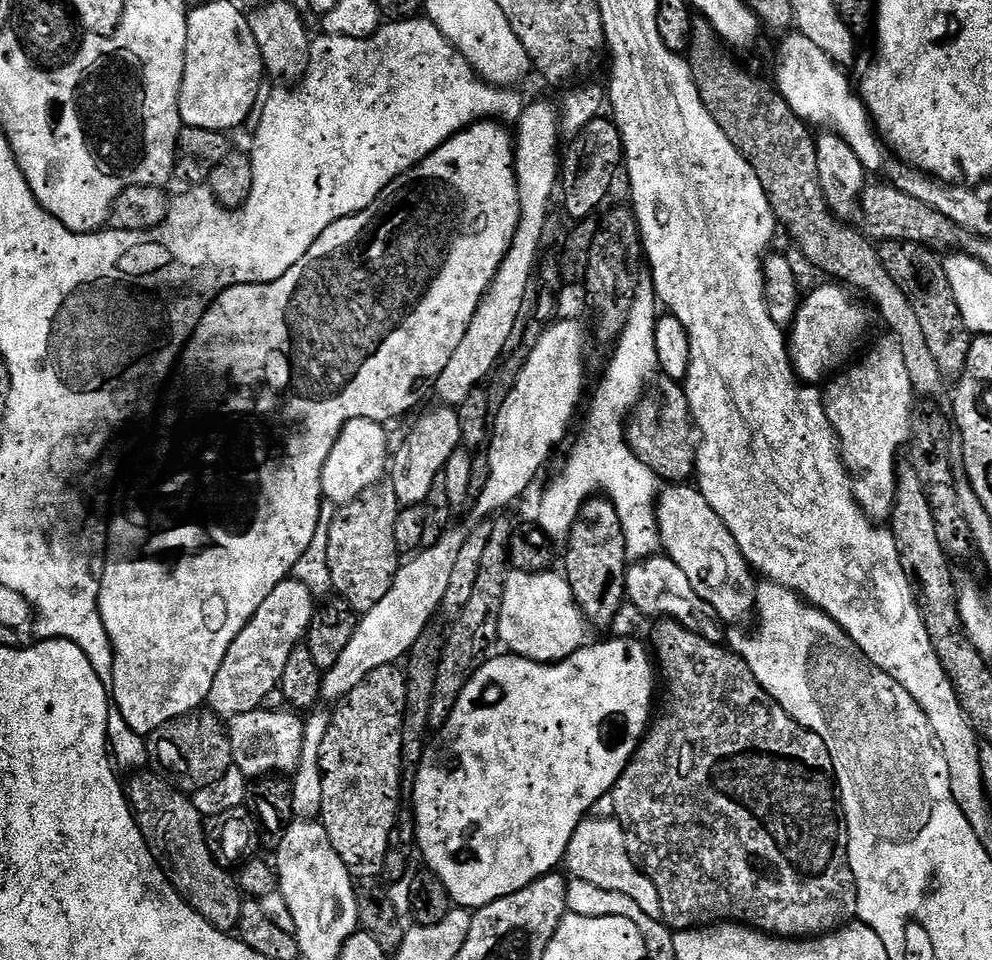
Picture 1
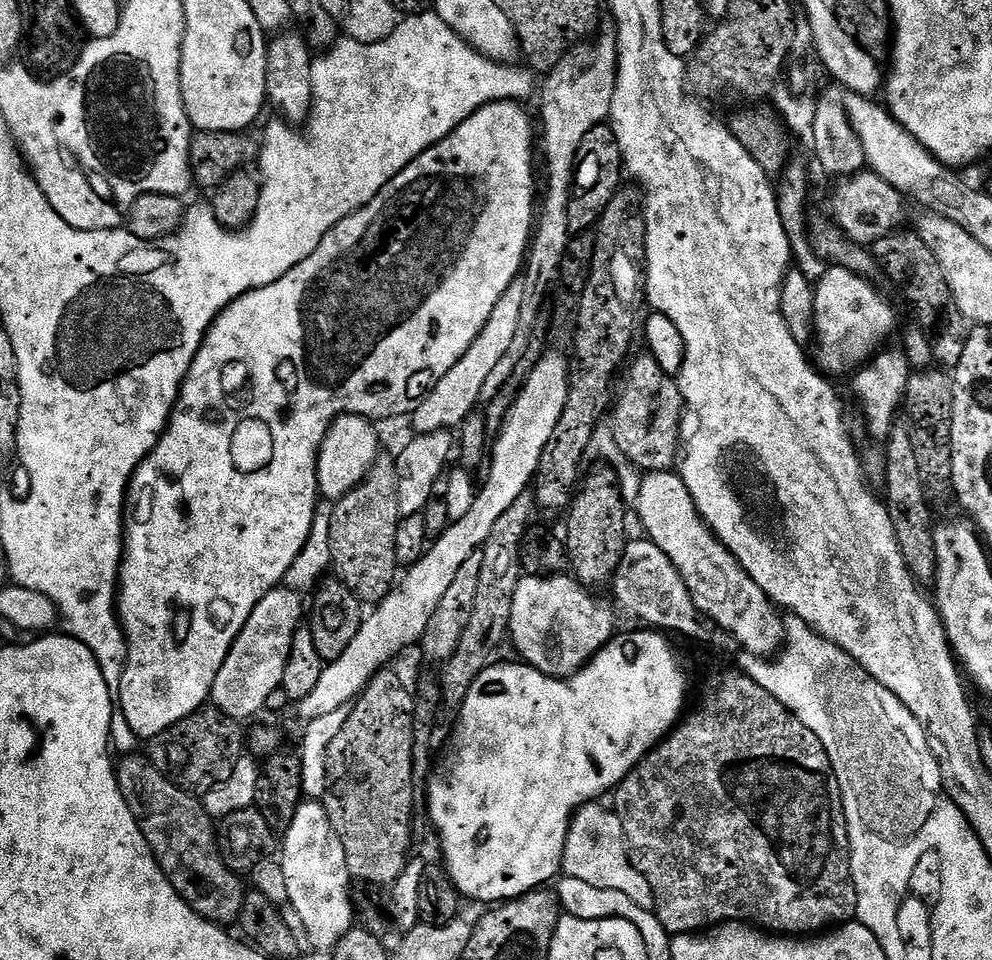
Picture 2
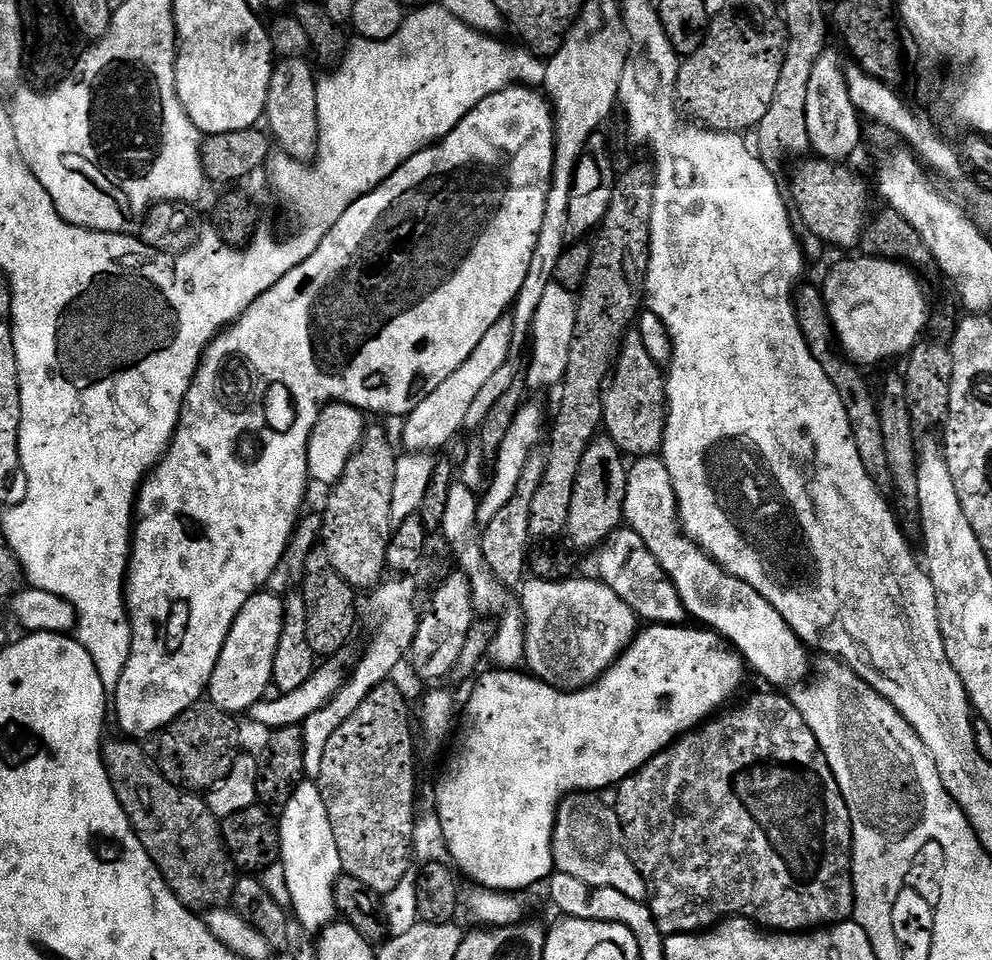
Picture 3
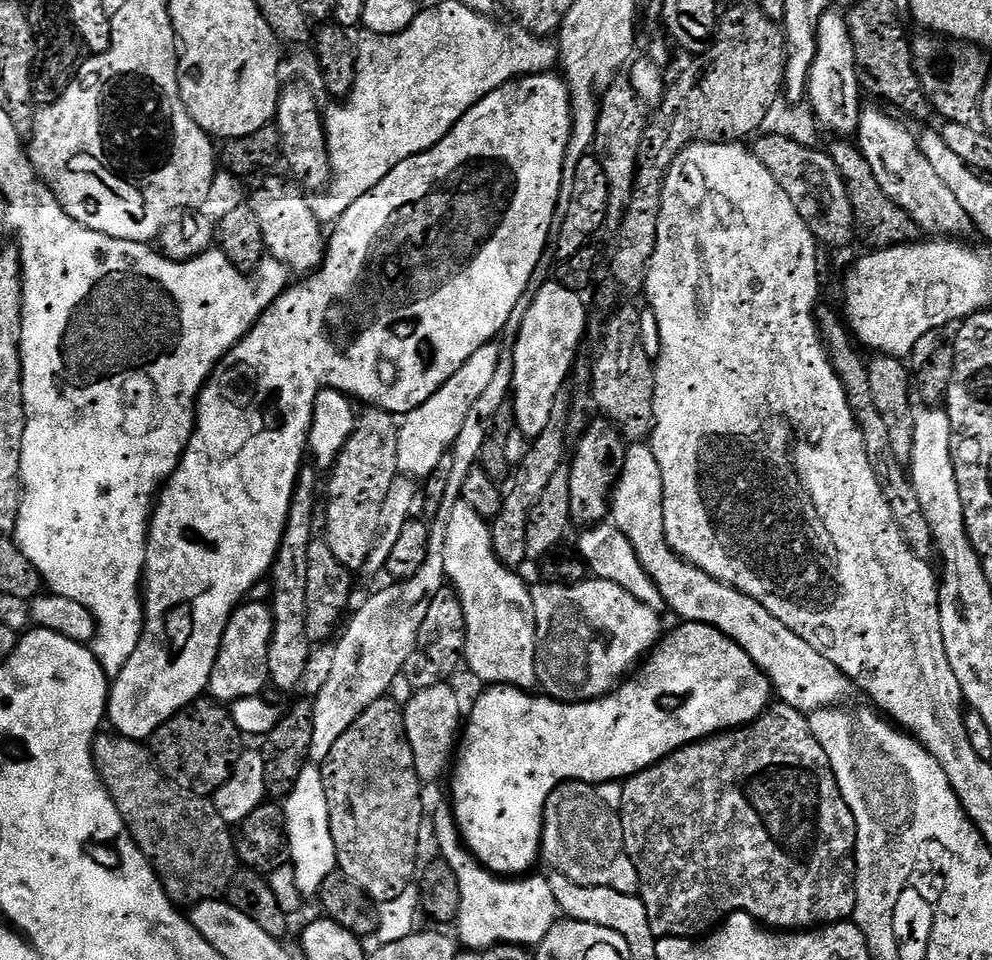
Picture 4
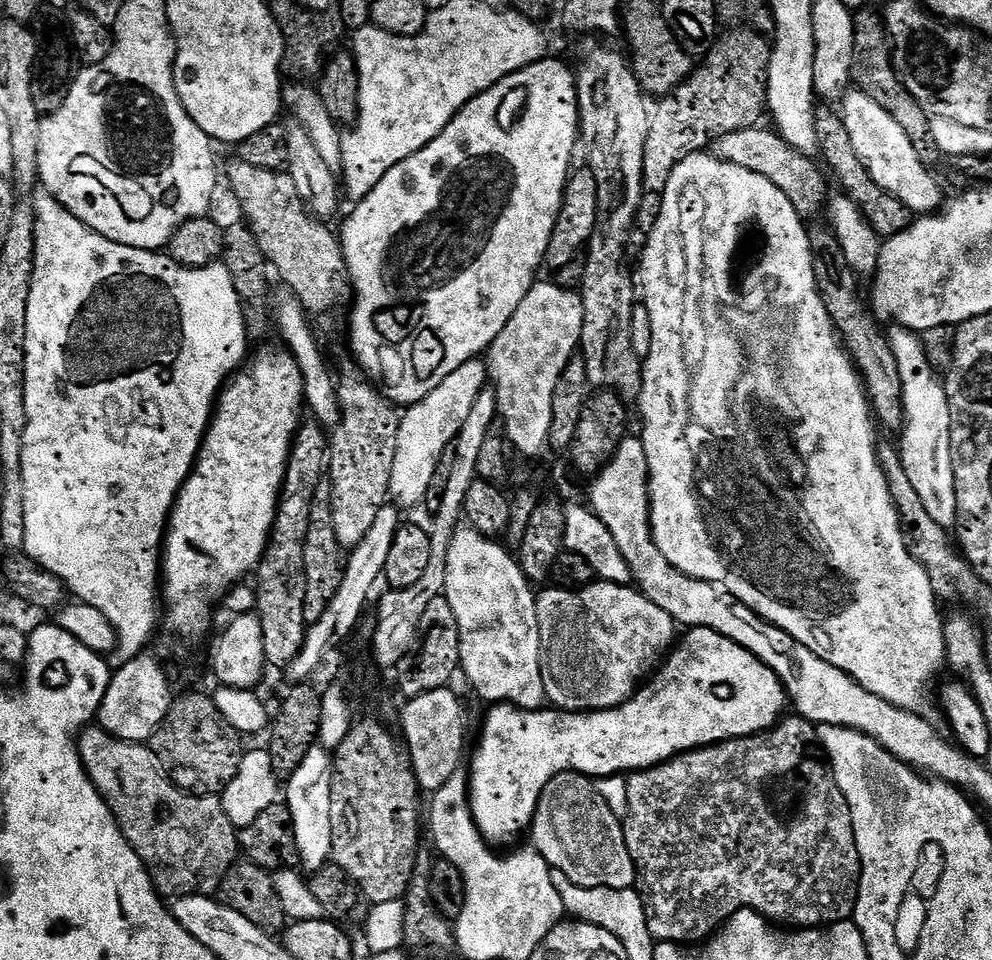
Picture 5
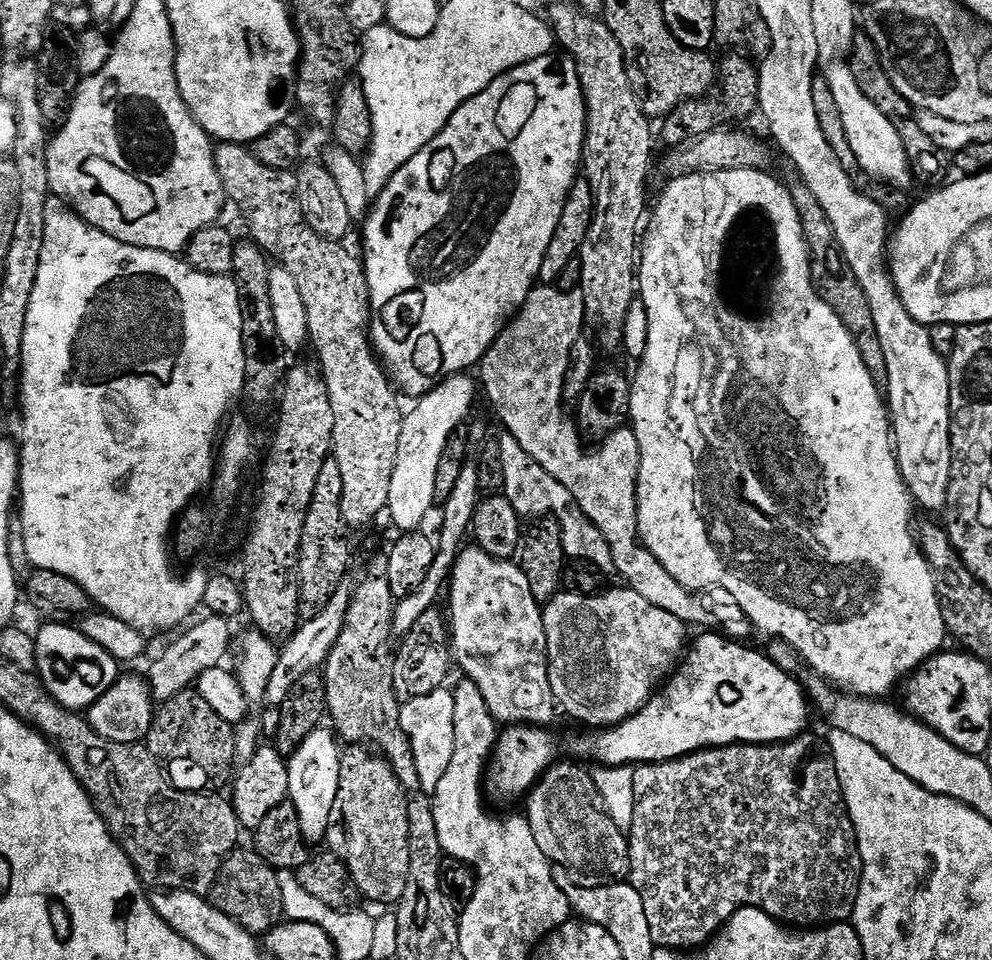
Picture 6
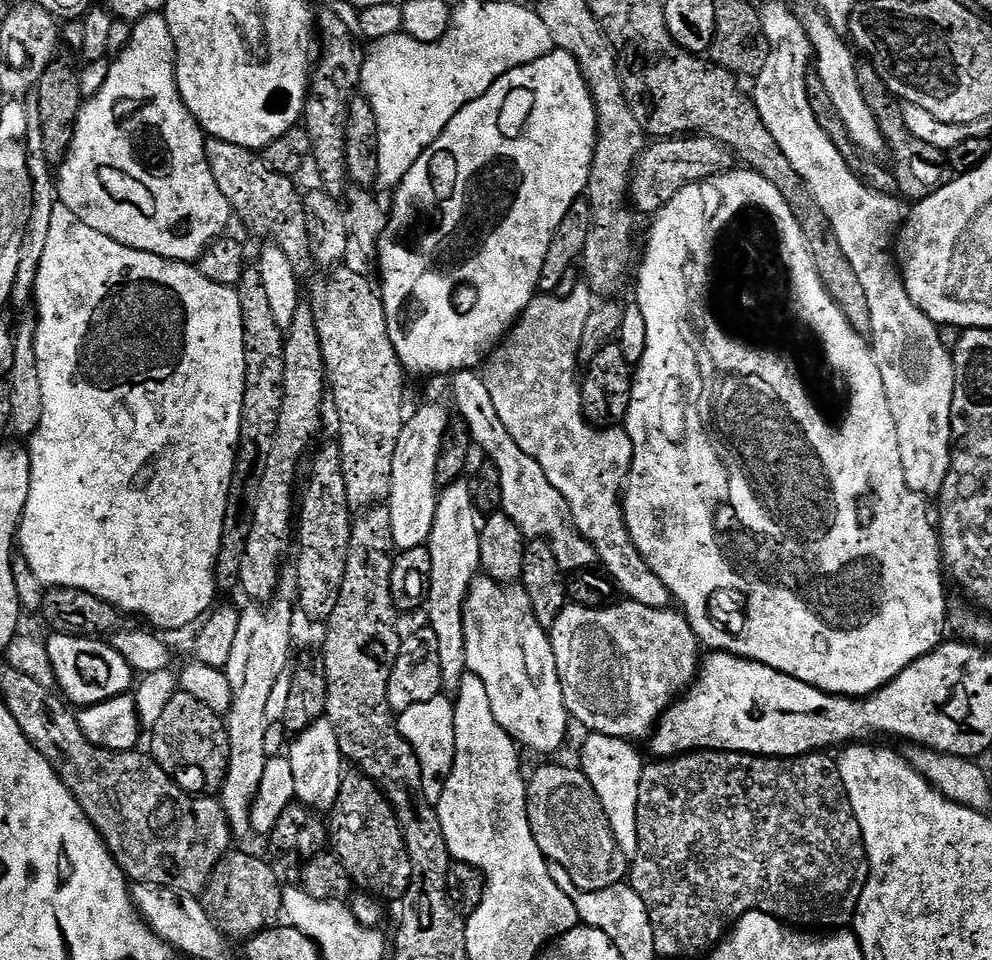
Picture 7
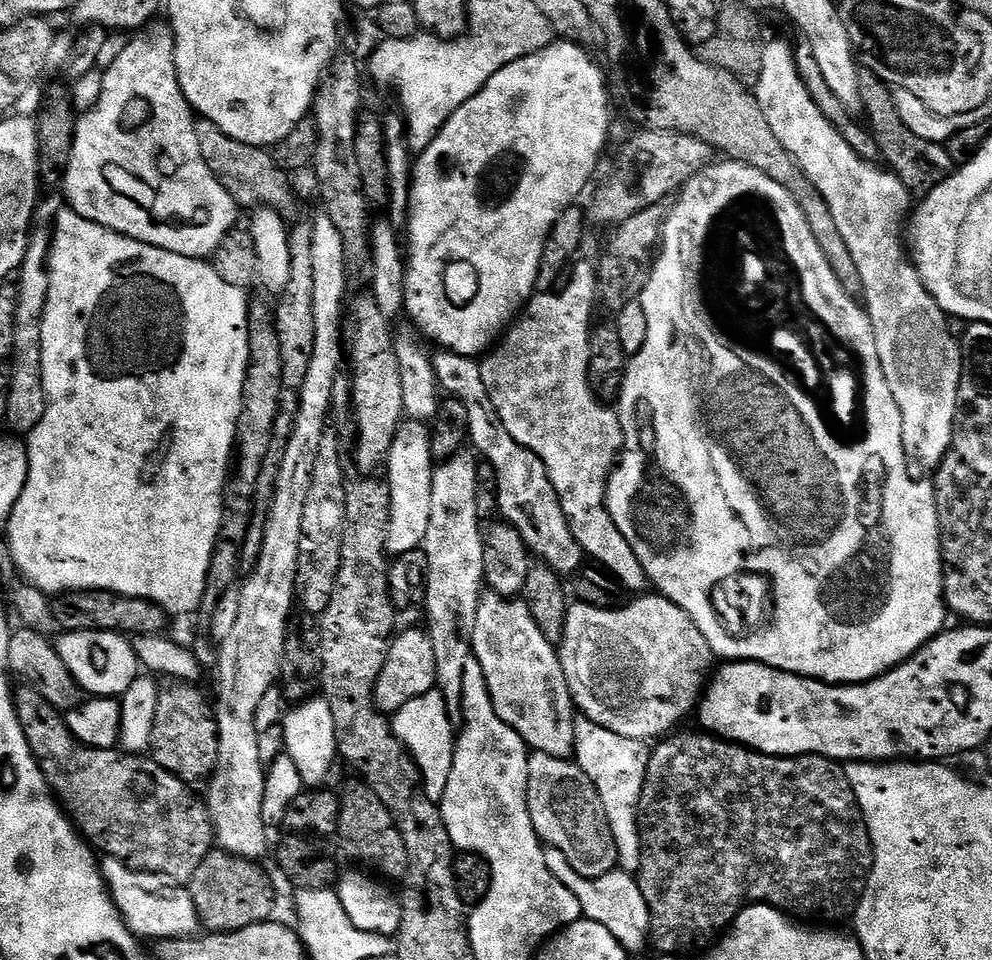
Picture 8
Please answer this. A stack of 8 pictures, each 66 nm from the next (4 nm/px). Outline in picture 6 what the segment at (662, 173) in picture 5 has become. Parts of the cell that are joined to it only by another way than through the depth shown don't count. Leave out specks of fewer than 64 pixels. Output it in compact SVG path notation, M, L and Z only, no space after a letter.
M728 54L718 64L718 89L720 88L720 100L713 98L689 98L663 121L664 140L668 146L679 146L689 138L704 136L713 131L717 126L725 122L736 122L743 116L757 111L760 102L760 73L757 65L747 55Z

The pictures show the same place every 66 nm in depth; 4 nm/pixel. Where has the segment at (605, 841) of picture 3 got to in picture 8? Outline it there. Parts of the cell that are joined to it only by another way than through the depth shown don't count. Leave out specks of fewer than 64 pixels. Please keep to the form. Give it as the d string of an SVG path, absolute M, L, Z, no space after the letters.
M532 752L528 757L528 809L541 841L562 850L579 876L593 880L617 871L618 852L602 798L579 764L563 756Z

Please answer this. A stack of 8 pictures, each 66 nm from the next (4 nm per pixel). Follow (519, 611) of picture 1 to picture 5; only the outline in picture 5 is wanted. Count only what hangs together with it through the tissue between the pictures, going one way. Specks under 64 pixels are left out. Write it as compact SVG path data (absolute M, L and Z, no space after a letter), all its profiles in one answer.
M593 582L586 588L575 590L548 586L537 595L536 609L547 703L561 712L601 712L624 704L667 657L678 636L676 621L662 610L662 606L654 606L654 602L635 587L622 584Z

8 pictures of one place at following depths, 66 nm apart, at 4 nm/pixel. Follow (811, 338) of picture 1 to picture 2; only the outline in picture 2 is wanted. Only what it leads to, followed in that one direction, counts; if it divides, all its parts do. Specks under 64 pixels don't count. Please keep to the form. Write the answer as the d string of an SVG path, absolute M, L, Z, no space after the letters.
M829 267L825 276L814 284L816 297L814 298L814 318L812 322L815 343L820 343L820 364L818 360L818 368L821 373L832 378L844 375L847 377L869 363L872 357L887 345L884 343L891 338L892 331L896 328L896 312L892 309L891 302L872 283L873 281L869 277L860 276L857 272L851 272L845 268Z

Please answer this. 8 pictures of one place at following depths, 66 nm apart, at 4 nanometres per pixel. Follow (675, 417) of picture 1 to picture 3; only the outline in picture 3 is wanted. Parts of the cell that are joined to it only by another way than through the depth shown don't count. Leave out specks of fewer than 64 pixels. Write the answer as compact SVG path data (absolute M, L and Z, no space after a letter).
M629 331L620 347L620 357L604 390L603 431L628 458L655 456L664 446L664 427L668 417L666 376L661 365L646 354L639 331Z

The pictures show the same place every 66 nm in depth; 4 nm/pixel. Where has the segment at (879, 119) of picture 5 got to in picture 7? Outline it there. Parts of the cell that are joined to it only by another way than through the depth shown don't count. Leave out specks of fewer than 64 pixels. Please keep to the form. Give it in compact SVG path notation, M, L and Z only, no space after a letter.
M809 6L805 12L802 12L802 19L804 21L804 29L806 30L808 37L810 38L810 42L812 43L812 47L814 49L814 72L815 75L820 77L820 81L822 82L822 86L826 86L826 94L830 94L830 99L834 101L834 107L838 110L838 115L841 116L842 122L846 122L846 130L850 130L850 138L854 143L856 143L863 152L868 153L869 157L876 158L881 154L880 151L885 151L886 145L884 142L884 135L882 134L882 130L880 129L880 124L876 121L875 114L870 110L870 106L866 106L866 102L862 98L862 86L860 85L860 68L858 67L858 63L856 64L856 56L857 53L854 51L853 45L849 43L847 39L842 35L841 29L836 28L830 21L828 21L823 12L820 11L819 8L815 6Z

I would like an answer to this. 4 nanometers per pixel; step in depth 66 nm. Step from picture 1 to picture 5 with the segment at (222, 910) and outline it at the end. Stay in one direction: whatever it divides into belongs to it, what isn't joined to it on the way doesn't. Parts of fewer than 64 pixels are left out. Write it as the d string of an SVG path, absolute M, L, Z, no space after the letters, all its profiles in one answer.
M105 728L83 729L78 747L90 782L114 814L126 842L142 858L161 897L215 897L242 852L238 830L226 818L219 795L198 796L177 788L147 743L120 740Z

